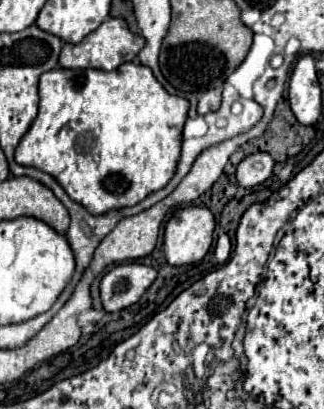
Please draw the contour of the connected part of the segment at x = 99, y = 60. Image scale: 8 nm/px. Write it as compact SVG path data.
M108 17L104 19L104 23L92 31L90 35L86 35L80 43L64 43L58 65L64 69L102 69L102 71L114 71L116 67L120 67L126 61L132 61L140 49L144 47L144 37L130 33L128 25L124 19L116 19L116 17Z

